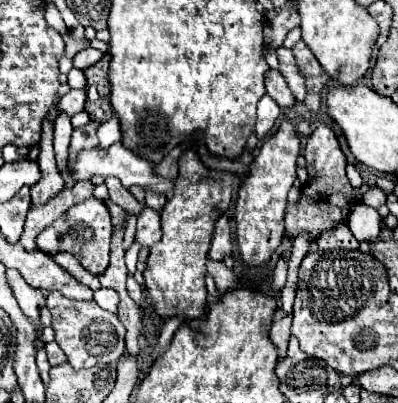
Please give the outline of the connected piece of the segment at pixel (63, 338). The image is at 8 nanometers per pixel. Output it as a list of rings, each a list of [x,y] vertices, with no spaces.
[[[50,292],[46,298],[48,310],[52,312],[52,328],[56,332],[56,342],[68,356],[72,368],[92,368],[100,362],[114,364],[124,354],[124,334],[126,328],[116,314],[102,310],[94,300],[92,302],[76,302],[60,292]]]

